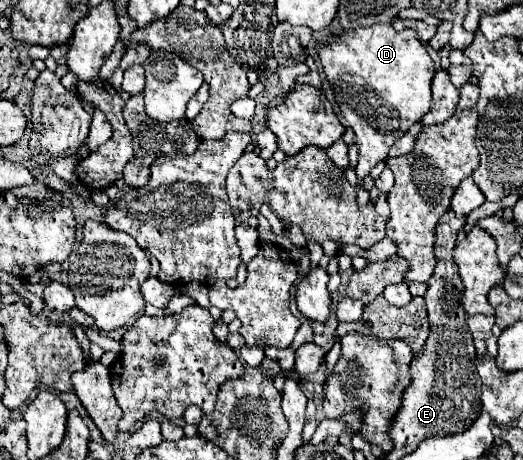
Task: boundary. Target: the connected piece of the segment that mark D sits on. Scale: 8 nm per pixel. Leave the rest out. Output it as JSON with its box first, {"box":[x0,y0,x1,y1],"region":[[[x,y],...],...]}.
{"box":[318,24,436,180],"region":[[[392,24],[342,30],[332,42],[320,46],[318,56],[346,126],[356,134],[356,174],[358,180],[364,180],[370,168],[388,156],[390,146],[430,110],[430,84],[436,72],[434,62],[416,30],[396,32]]]}

